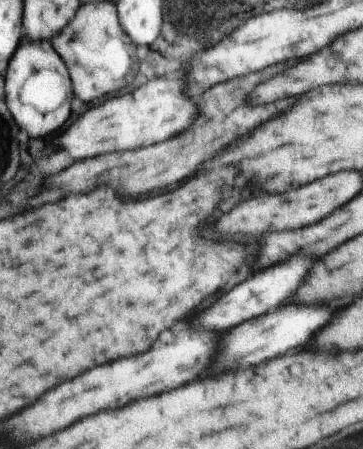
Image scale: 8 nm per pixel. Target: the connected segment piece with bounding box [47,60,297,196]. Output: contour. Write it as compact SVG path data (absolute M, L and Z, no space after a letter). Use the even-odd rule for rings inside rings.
M289 60L289 64L273 64L261 72L216 84L203 95L192 98L199 106L199 115L179 136L173 136L161 144L139 148L135 152L113 152L109 156L97 156L93 160L77 160L69 168L61 170L59 174L49 176L47 188L59 188L59 190L63 190L63 194L67 194L67 192L87 192L93 188L93 182L95 184L107 182L121 196L139 196L139 194L147 194L155 188L163 190L167 186L169 188L175 186L179 180L191 176L205 160L213 158L217 152L227 148L235 138L249 134L259 124L275 118L277 114L285 112L293 102L297 102L297 100L289 98L289 100L277 100L273 104L259 104L259 106L243 104L255 84L259 84L275 74L281 74L287 66L293 66L293 64L297 64L297 60Z

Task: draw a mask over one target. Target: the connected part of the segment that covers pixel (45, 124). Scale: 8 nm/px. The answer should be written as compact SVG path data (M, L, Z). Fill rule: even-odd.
M26 40L8 62L4 75L8 108L19 130L27 132L29 138L43 138L65 126L71 114L69 102L74 94L71 94L67 67L49 40Z

